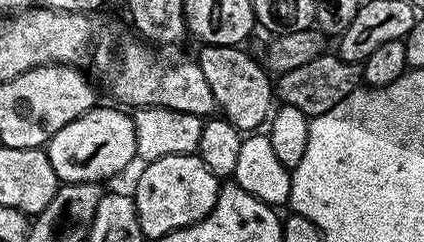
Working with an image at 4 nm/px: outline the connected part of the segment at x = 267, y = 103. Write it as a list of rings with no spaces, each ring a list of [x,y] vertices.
[[[203,45],[200,50],[197,60],[205,75],[205,83],[209,83],[209,91],[213,91],[218,112],[240,131],[262,130],[273,112],[273,81],[267,78],[268,70],[263,70],[243,47]]]

